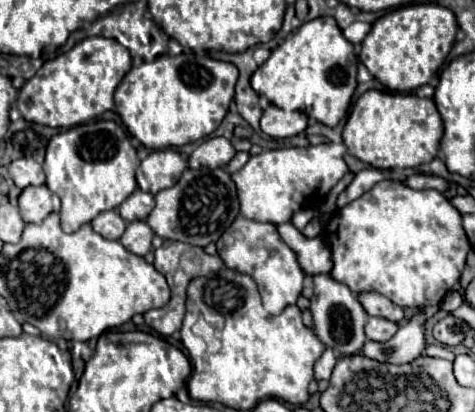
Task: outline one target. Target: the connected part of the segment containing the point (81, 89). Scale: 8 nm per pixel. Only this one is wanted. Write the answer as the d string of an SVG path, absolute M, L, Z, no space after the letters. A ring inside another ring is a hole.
M94 36L76 44L68 54L46 62L18 94L18 110L28 122L50 128L72 128L114 108L114 90L130 70L128 50L116 40Z

